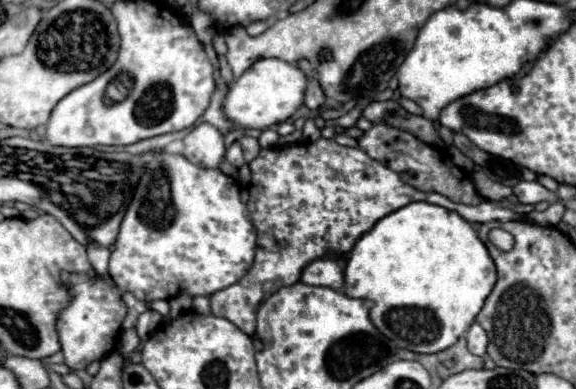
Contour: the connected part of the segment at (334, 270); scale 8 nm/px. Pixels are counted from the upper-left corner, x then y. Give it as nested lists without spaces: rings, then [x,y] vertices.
[[[345,258],[315,260],[303,270],[301,282],[309,286],[327,286],[327,288],[341,290],[343,288],[343,264],[345,264]]]

